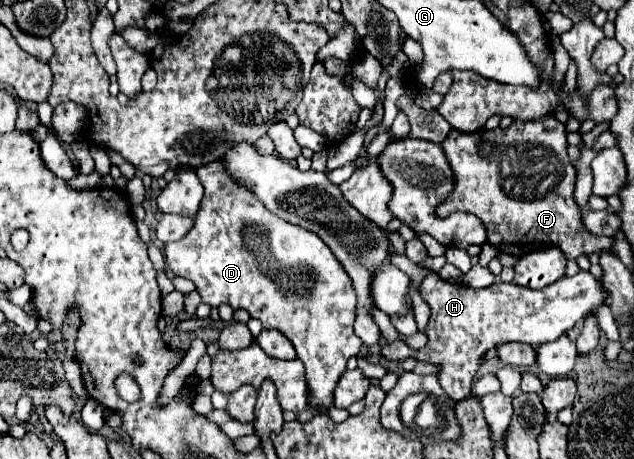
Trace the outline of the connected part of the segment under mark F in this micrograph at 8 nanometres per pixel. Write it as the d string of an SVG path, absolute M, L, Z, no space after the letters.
M545 115L537 121L513 121L509 129L481 129L477 133L461 133L451 131L449 137L441 143L449 165L453 167L455 185L449 197L439 207L439 213L453 213L465 211L479 217L487 229L487 243L493 245L497 251L523 257L531 251L541 247L559 247L567 259L577 259L587 253L595 253L599 249L609 249L611 239L602 235L597 239L583 229L581 213L577 203L573 201L573 183L575 183L575 169L567 157L567 129L555 115Z

